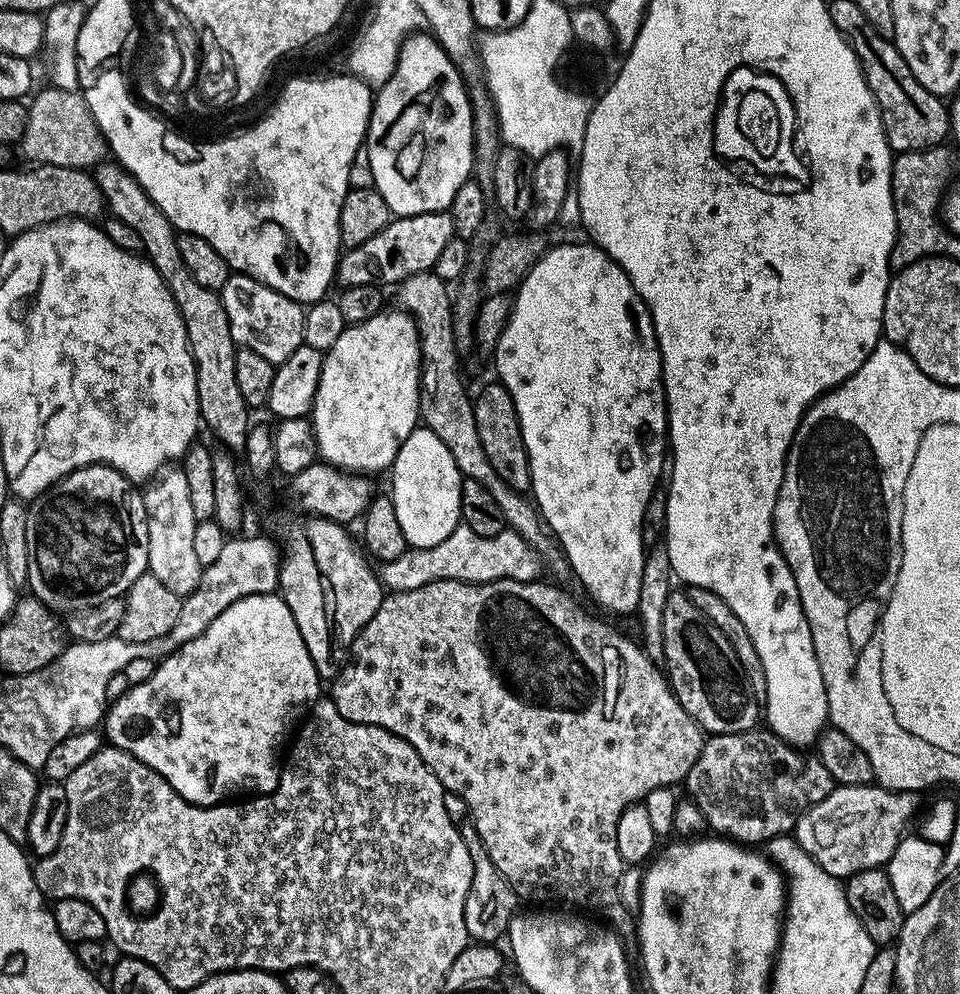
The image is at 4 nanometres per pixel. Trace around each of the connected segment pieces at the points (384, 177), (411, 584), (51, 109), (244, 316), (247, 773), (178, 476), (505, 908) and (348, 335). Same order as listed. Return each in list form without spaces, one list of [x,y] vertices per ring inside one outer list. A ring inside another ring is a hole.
[[[413,34],[405,40],[394,74],[375,93],[366,137],[373,185],[386,198],[386,206],[390,206],[396,218],[447,210],[454,202],[458,186],[474,172],[472,102],[464,78],[455,62],[437,44],[435,36],[420,35]]]
[[[466,527],[455,528],[438,546],[409,547],[398,558],[383,561],[378,575],[385,589],[405,592],[426,586],[435,580],[464,580],[468,584],[489,584],[492,580],[535,580],[541,574],[540,560],[535,548],[521,538],[519,532],[505,530],[494,538],[482,538]]]
[[[53,86],[38,92],[28,104],[26,132],[22,134],[18,151],[26,159],[32,160],[28,162],[33,165],[62,166],[67,162],[72,166],[95,166],[101,163],[106,156],[104,135],[98,130],[83,95],[79,91],[71,92]]]
[[[243,274],[229,275],[226,286],[220,292],[220,301],[230,322],[233,342],[241,348],[249,348],[262,354],[266,362],[275,365],[286,362],[286,358],[290,358],[294,350],[305,344],[305,305],[286,298],[286,294],[278,294],[278,290],[260,284],[254,277]]]
[[[267,592],[266,594],[254,594],[234,602],[234,606],[226,606],[210,626],[202,634],[198,634],[190,642],[186,642],[175,652],[169,652],[157,663],[154,674],[146,682],[133,684],[120,697],[111,701],[110,707],[106,712],[106,725],[108,724],[107,739],[111,747],[121,748],[130,753],[134,758],[138,758],[146,766],[154,769],[159,776],[164,776],[170,786],[186,802],[191,804],[219,804],[231,801],[233,798],[243,797],[245,794],[255,794],[267,796],[273,792],[280,781],[280,769],[282,767],[282,753],[286,745],[293,739],[298,725],[307,717],[311,707],[317,700],[321,699],[320,692],[322,679],[316,673],[314,662],[311,661],[310,653],[306,648],[306,643],[302,640],[298,625],[294,620],[290,607],[286,604],[280,594]]]
[[[182,470],[172,471],[157,475],[143,489],[144,505],[148,511],[148,571],[167,589],[174,590],[174,594],[183,598],[198,586],[202,566],[194,551],[194,530],[198,521],[190,503],[186,474]]]
[[[445,791],[444,801],[450,818],[459,822],[460,837],[462,842],[466,842],[466,850],[470,850],[470,862],[474,866],[474,874],[470,882],[470,890],[466,894],[466,906],[464,907],[466,930],[473,941],[495,945],[497,943],[496,939],[499,936],[501,939],[507,933],[508,924],[512,921],[512,917],[517,915],[517,894],[510,886],[510,882],[506,882],[504,875],[498,870],[498,866],[494,866],[494,862],[490,858],[478,830],[469,819],[468,803],[458,794],[449,791]]]
[[[385,310],[361,324],[345,327],[342,338],[324,353],[322,378],[310,413],[319,459],[349,474],[391,469],[394,458],[420,420],[420,332],[403,310]]]

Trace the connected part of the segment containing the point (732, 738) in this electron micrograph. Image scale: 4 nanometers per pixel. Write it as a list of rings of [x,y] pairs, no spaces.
[[[760,726],[748,732],[709,735],[698,754],[698,762],[690,766],[686,781],[687,799],[697,804],[707,827],[712,832],[716,831],[713,833],[717,837],[727,838],[741,846],[767,845],[770,838],[789,835],[795,829],[798,818],[802,818],[806,810],[818,806],[818,802],[832,792],[834,783],[830,771],[816,754],[808,755]]]

